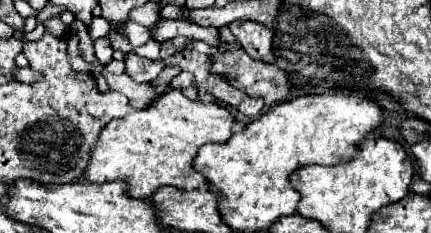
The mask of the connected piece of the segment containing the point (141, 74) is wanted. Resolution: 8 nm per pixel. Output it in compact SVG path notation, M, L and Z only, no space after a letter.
M127 54L125 56L125 64L127 64L127 74L135 80L135 82L151 82L155 80L155 72L157 72L157 62L141 58L137 54Z

